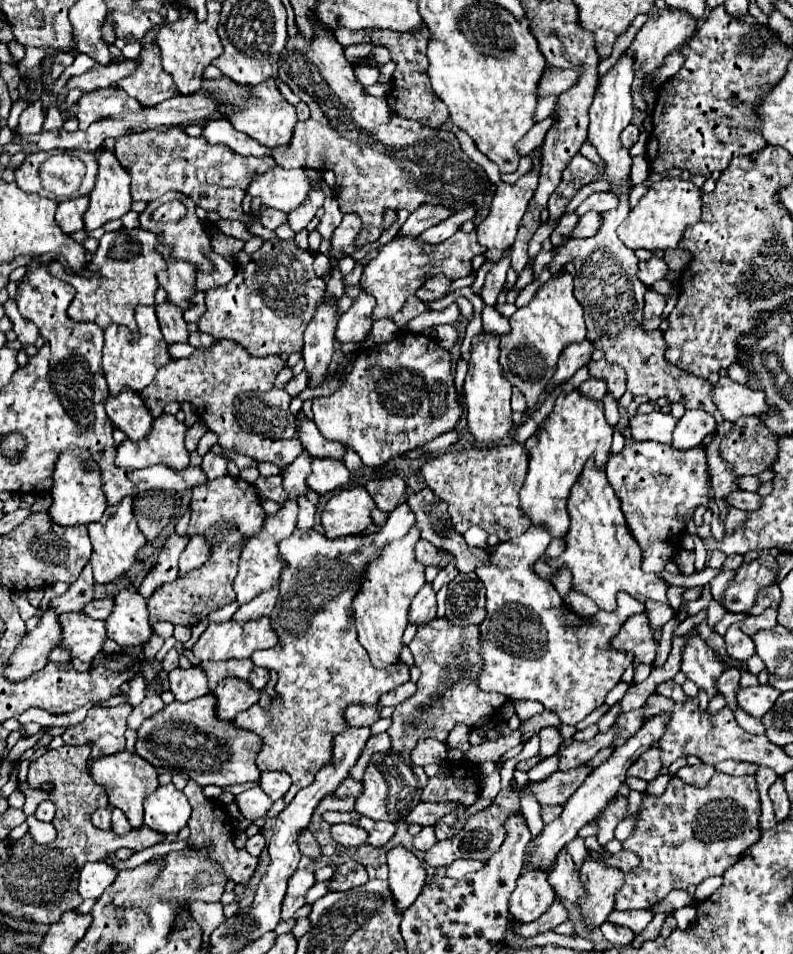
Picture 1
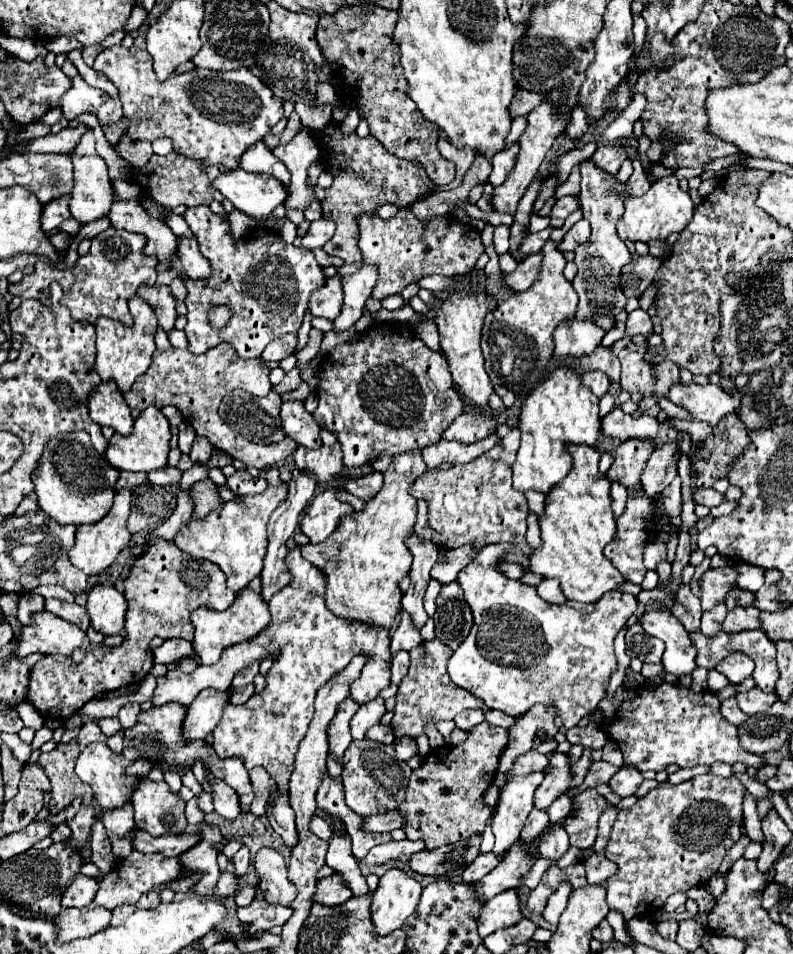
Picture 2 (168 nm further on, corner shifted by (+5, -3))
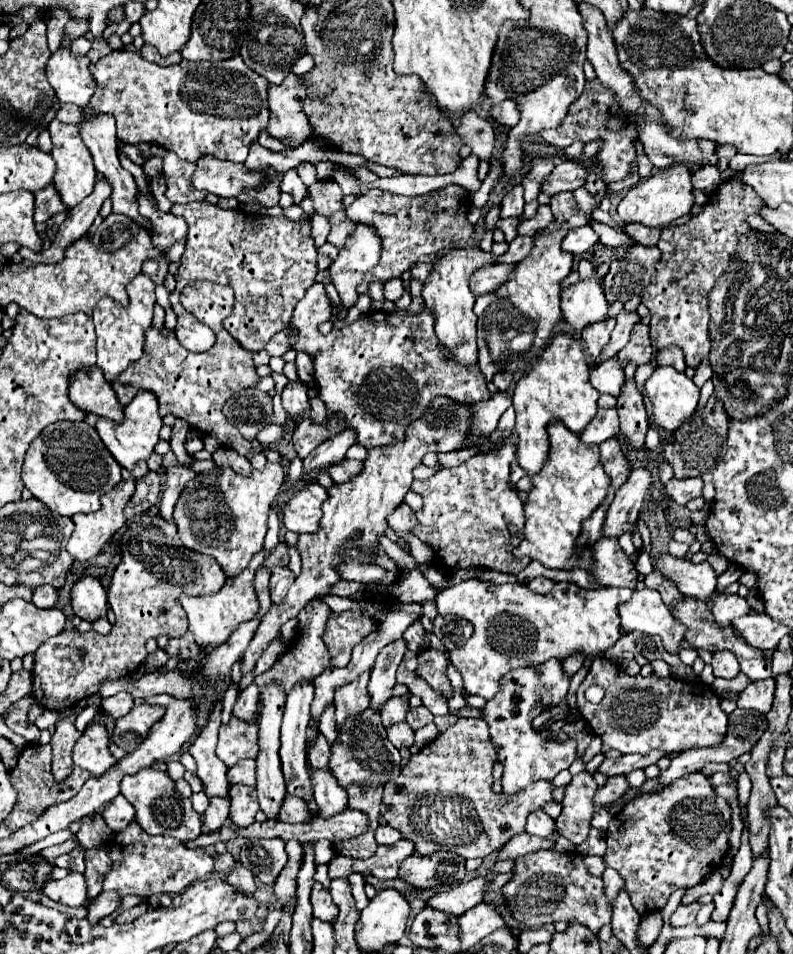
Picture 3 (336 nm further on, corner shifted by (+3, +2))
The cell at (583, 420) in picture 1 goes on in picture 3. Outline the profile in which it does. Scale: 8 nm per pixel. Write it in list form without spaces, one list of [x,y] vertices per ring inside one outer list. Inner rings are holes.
[[[558,333],[552,337],[550,345],[544,349],[538,363],[518,379],[512,399],[516,409],[516,433],[520,439],[518,461],[528,475],[536,475],[548,457],[548,435],[546,427],[550,421],[562,421],[572,433],[580,433],[596,415],[596,401],[600,393],[590,385],[590,367],[584,359],[584,351],[578,339],[568,333]]]

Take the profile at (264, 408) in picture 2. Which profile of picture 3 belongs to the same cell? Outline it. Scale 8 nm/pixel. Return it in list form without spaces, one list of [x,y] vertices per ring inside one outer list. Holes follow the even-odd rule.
[[[244,389],[226,401],[224,415],[248,441],[254,441],[256,433],[272,419],[272,399],[258,389]]]

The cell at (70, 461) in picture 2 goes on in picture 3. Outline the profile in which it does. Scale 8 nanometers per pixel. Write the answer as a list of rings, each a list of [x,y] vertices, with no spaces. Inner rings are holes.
[[[58,421],[30,443],[22,465],[22,481],[32,497],[42,501],[52,513],[72,517],[100,509],[100,497],[122,479],[120,469],[94,427],[84,421]]]

